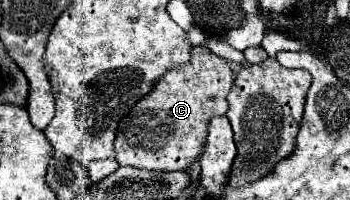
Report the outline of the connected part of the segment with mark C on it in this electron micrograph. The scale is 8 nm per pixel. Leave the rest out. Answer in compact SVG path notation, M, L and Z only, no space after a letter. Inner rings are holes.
M206 46L192 48L192 60L176 70L166 72L154 86L154 92L144 96L128 116L122 118L116 130L116 160L120 166L142 168L142 170L188 170L192 162L202 154L208 136L208 124L214 116L224 116L228 112L228 92L234 86L234 74L230 64L210 52Z

